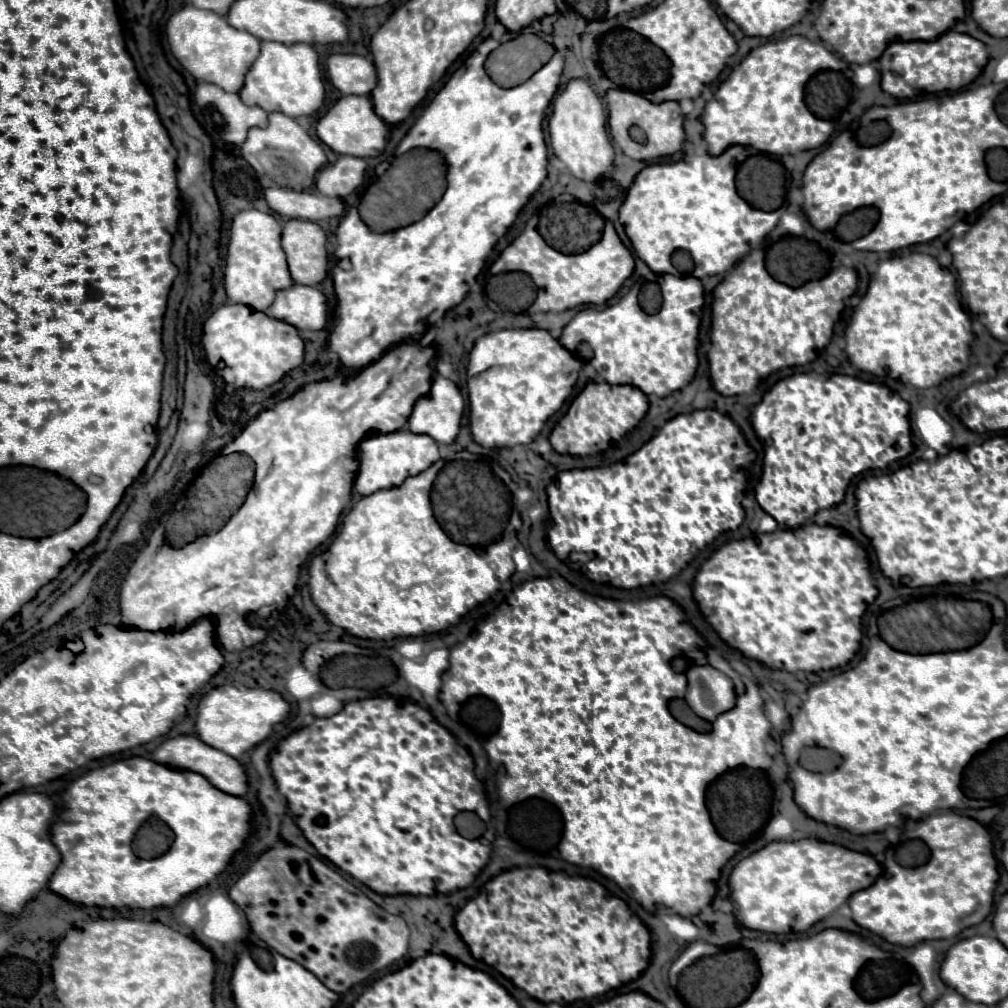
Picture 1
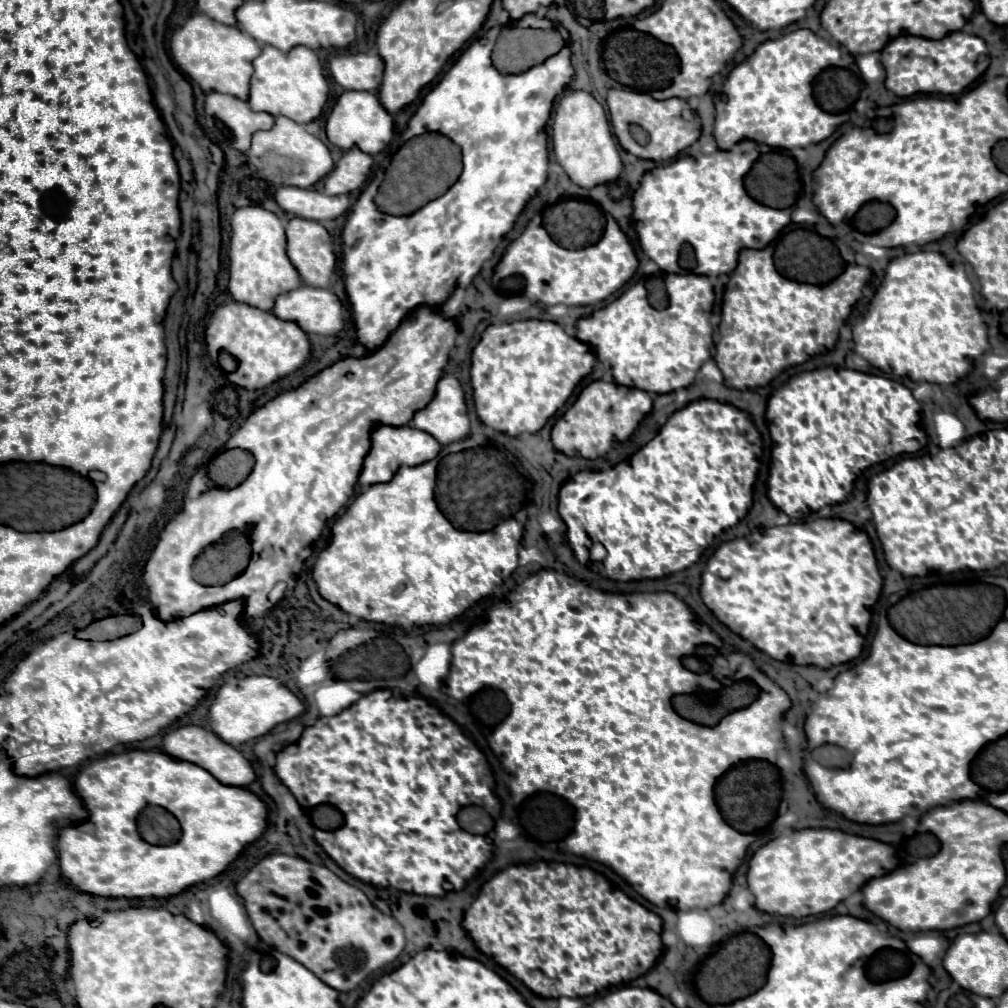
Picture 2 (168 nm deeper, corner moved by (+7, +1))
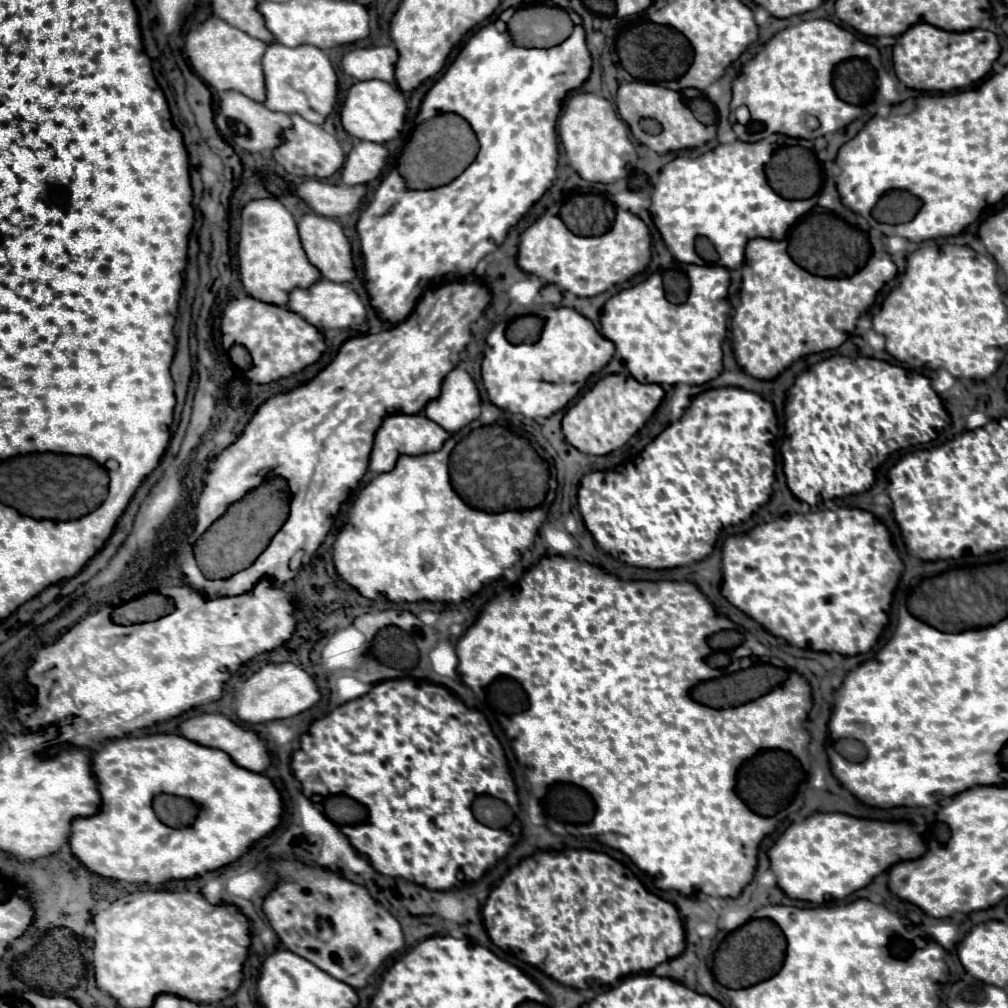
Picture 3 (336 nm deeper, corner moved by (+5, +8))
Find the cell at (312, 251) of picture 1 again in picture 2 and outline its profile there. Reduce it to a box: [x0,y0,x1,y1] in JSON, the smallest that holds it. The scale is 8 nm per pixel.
[286,218,336,288]

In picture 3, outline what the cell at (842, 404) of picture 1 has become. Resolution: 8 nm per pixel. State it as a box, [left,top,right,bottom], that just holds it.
[780,355,948,507]

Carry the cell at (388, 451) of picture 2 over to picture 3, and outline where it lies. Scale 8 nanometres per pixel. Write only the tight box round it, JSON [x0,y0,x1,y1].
[370,414,450,473]

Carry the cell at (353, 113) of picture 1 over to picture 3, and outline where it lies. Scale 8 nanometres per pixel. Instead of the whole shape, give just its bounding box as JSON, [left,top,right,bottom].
[340,81,406,143]

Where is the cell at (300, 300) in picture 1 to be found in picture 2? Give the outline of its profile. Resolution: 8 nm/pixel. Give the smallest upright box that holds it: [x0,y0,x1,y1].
[272,284,344,336]

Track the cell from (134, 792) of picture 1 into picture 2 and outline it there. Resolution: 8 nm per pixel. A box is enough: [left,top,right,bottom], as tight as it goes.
[58,750,268,898]

